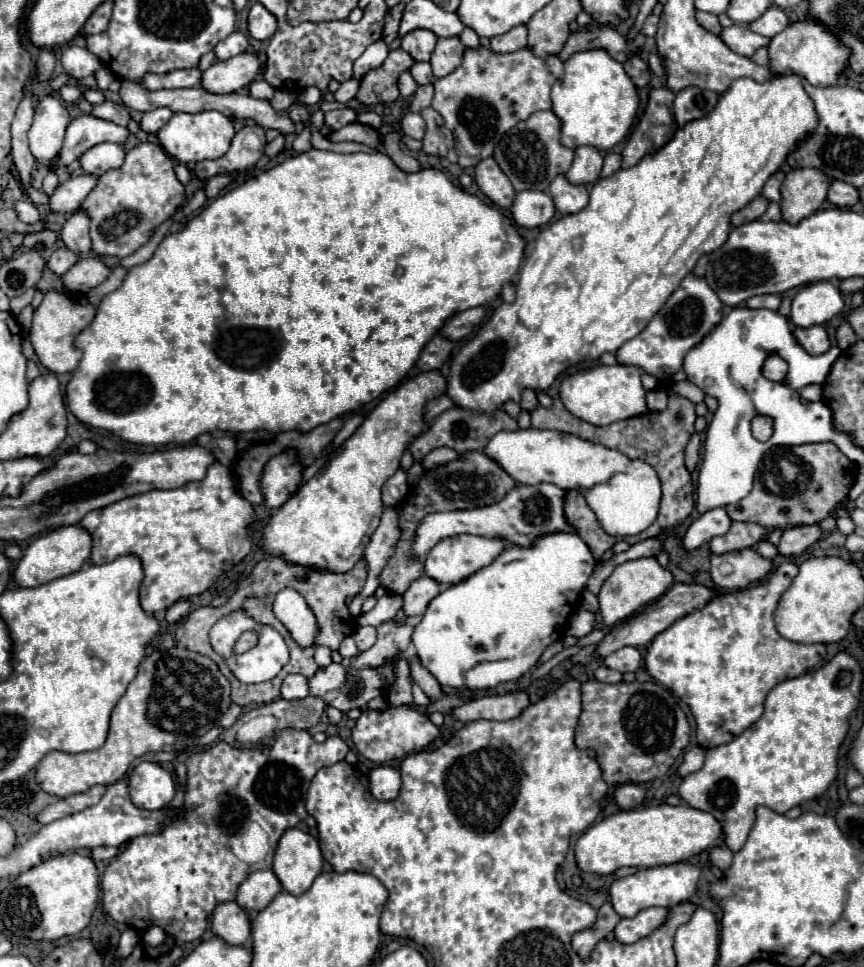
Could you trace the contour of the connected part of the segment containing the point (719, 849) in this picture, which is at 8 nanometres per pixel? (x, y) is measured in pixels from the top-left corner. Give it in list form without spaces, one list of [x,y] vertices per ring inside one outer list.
[[[716,846],[716,848],[712,848],[708,854],[710,854],[710,860],[712,860],[720,870],[726,870],[726,868],[730,866],[730,862],[732,862],[732,852],[728,852],[724,846]]]

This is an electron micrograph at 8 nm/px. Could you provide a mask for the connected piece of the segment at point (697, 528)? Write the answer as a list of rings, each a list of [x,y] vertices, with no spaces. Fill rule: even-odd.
[[[714,508],[708,510],[704,514],[700,514],[684,532],[684,536],[680,538],[680,546],[686,552],[694,552],[698,550],[704,542],[710,542],[710,538],[714,536],[722,536],[726,534],[726,530],[730,528],[732,520],[728,518],[724,508]]]

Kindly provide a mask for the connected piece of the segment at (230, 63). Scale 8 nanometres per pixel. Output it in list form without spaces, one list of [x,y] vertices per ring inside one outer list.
[[[238,54],[224,62],[214,62],[210,68],[206,68],[202,72],[200,88],[212,94],[232,94],[248,86],[256,78],[260,68],[262,64],[256,54]]]

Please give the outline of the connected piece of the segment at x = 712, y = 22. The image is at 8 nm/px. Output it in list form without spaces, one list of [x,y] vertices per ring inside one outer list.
[[[696,12],[696,20],[702,28],[706,28],[708,32],[712,34],[720,34],[722,32],[722,26],[718,22],[718,16],[716,14],[708,14],[708,12]]]

